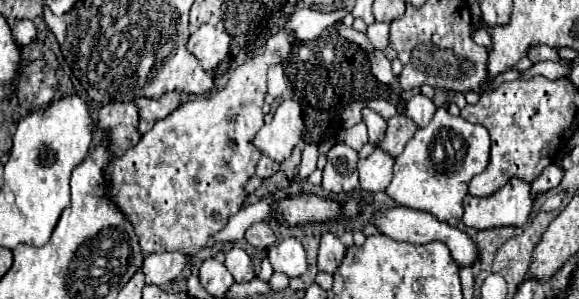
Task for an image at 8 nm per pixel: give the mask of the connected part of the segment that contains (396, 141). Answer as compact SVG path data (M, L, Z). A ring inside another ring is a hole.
M398 113L392 119L388 119L388 129L386 129L384 137L378 143L366 143L358 151L358 155L368 157L370 153L374 153L374 149L384 149L390 157L398 157L402 153L404 145L414 137L416 129L418 129L418 125L410 117Z

